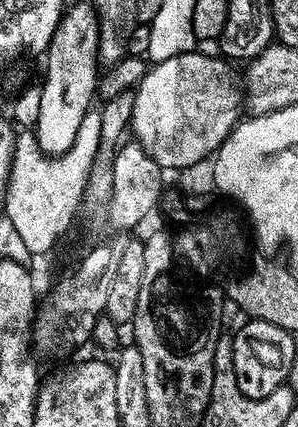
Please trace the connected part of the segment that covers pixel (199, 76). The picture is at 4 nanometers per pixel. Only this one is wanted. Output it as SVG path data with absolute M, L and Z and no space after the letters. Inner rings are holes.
M196 50L188 51L186 55L180 55L179 57L171 57L167 61L162 63L153 63L152 66L146 70L145 75L142 77L141 82L135 87L136 97L134 105L134 113L131 122L131 131L137 135L135 136L136 142L140 143L143 150L150 155L150 157L160 165L160 167L171 167L180 169L189 165L194 165L195 162L201 158L207 158L212 156L216 152L217 148L221 146L221 143L227 136L233 132L233 128L237 126L239 122L239 116L243 111L243 91L239 86L239 79L233 76L233 71L228 62L224 58L216 57L212 59L209 55L197 55Z

